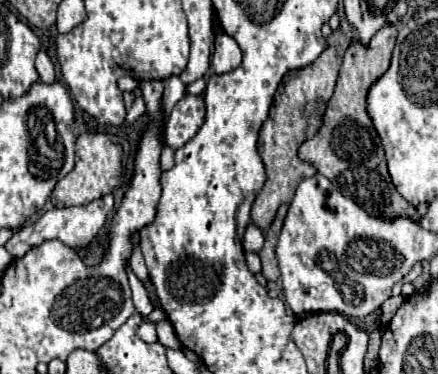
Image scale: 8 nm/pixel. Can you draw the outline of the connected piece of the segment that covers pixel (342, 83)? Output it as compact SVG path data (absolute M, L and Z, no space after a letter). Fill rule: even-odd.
M386 23L368 45L362 41L352 41L352 45L344 53L344 61L340 67L338 83L334 95L326 103L326 113L322 117L322 127L316 131L312 139L306 139L300 145L300 159L310 161L318 173L328 177L336 189L344 195L354 197L368 209L368 213L376 213L378 217L412 217L418 221L416 209L400 197L396 187L392 185L384 161L384 149L380 145L380 137L366 113L366 93L370 85L382 77L382 73L390 67L392 49L396 43L398 29L394 23Z

